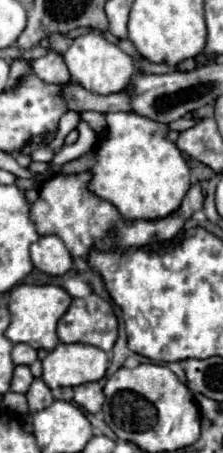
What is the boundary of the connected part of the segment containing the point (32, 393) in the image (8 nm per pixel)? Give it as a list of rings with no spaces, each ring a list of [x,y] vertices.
[[[36,378],[36,380],[32,382],[30,390],[26,392],[26,398],[28,398],[28,408],[30,408],[30,414],[40,412],[40,410],[48,408],[48,406],[54,402],[50,388],[48,388],[48,386],[46,386],[40,378]]]

